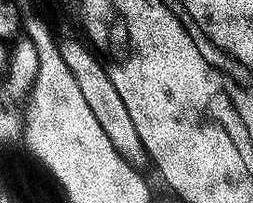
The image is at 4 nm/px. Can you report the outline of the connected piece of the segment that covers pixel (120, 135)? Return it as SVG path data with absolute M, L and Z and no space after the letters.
M68 38L65 42L59 43L60 55L66 62L66 68L70 68L74 81L77 82L78 88L86 100L86 105L90 107L90 112L94 112L98 124L102 124L102 132L106 132L106 136L110 136L110 144L114 144L114 148L118 148L120 155L131 166L147 167L149 165L148 153L144 150L138 130L134 128L134 122L130 120L130 114L126 112L126 104L122 104L122 96L118 96L118 88L114 88L108 71L104 69L103 61L83 41L80 42Z

